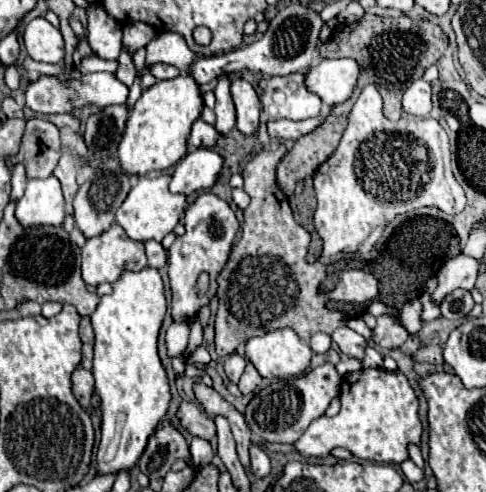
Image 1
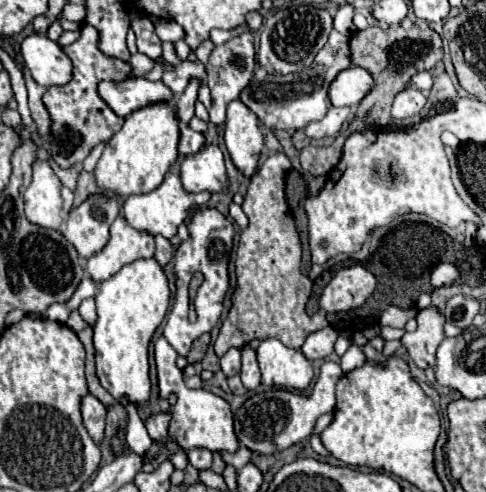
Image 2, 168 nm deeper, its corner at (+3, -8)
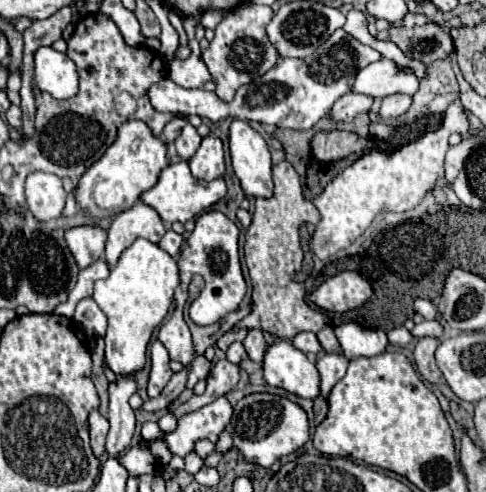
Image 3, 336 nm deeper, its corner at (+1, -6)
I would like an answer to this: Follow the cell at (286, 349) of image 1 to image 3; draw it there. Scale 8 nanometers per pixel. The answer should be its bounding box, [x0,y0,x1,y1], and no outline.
[264,340,320,400]

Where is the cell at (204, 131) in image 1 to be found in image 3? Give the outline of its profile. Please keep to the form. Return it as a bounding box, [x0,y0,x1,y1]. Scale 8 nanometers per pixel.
[174,124,202,160]

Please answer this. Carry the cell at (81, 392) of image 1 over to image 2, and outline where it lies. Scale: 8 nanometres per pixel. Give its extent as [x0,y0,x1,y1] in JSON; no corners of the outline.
[82,394,106,444]

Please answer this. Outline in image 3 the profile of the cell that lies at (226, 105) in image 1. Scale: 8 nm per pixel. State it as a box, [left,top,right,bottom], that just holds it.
[202,4,278,102]

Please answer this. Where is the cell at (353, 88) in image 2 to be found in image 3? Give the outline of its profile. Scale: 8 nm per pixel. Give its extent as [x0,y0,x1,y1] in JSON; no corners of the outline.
[352,56,420,98]

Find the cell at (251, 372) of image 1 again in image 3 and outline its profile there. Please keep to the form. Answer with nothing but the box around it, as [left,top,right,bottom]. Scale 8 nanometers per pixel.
[244,328,268,362]

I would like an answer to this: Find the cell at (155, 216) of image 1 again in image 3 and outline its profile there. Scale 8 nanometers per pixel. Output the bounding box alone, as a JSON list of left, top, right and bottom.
[142,160,226,224]

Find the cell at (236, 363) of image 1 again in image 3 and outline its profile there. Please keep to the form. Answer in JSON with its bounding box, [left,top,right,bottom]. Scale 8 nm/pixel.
[226,342,246,364]

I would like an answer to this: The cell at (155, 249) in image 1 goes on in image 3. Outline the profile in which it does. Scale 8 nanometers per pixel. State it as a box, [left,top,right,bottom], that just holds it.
[160,230,182,256]

